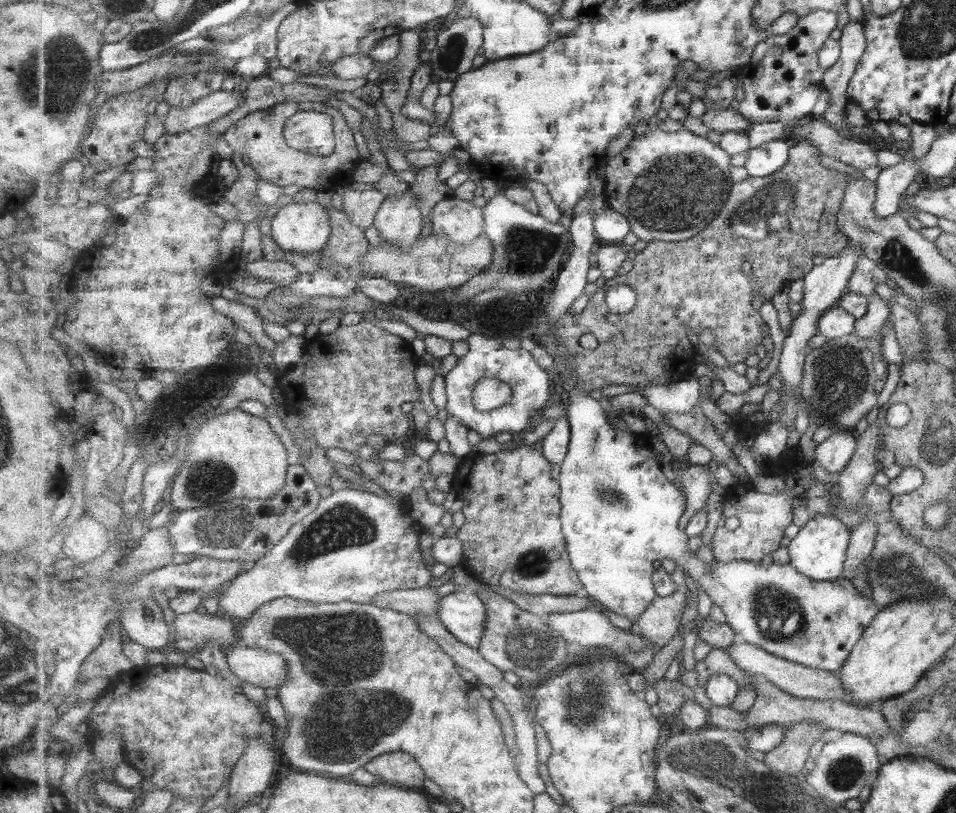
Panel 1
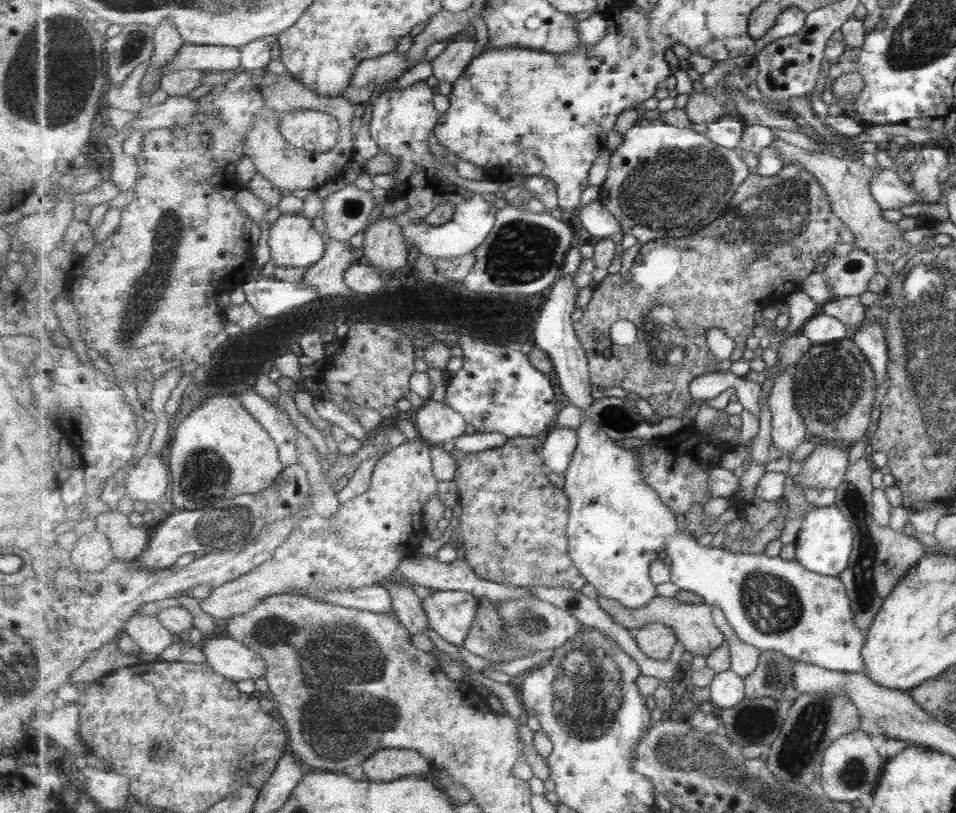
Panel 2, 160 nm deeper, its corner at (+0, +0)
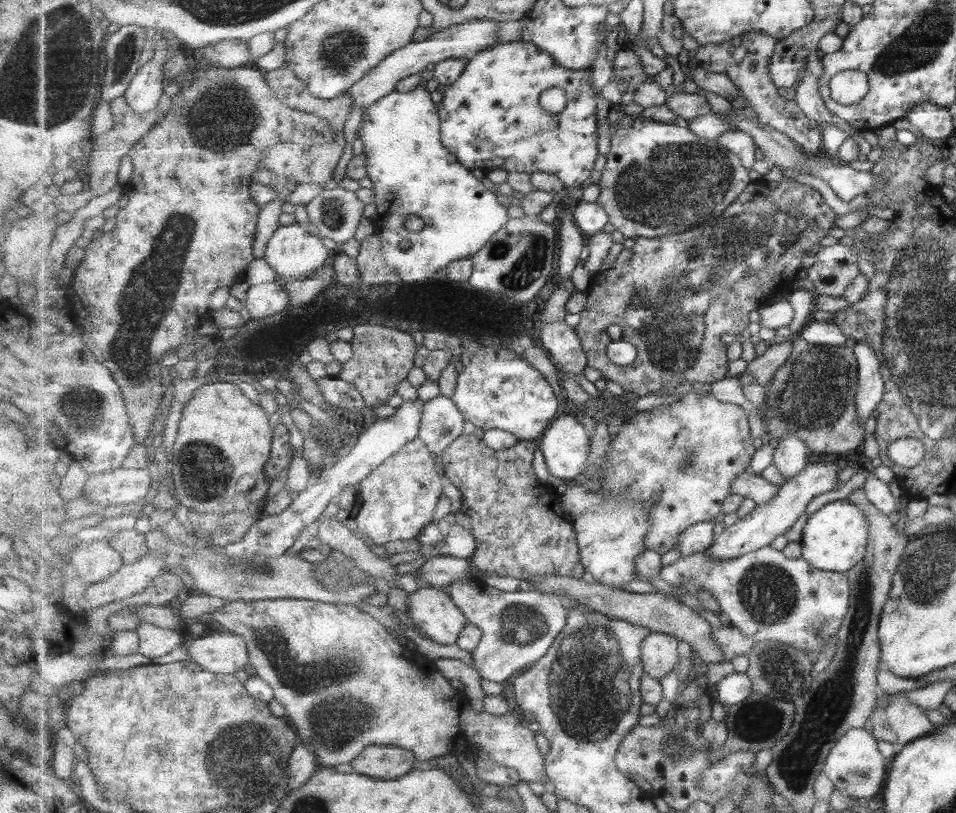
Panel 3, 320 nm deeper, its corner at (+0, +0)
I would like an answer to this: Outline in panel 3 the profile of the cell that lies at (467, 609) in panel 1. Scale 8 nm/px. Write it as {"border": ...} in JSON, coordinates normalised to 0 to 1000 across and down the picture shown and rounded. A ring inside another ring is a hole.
{"border":[[[445,721],[427,732],[428,768],[461,793],[477,792],[491,763],[481,745],[461,722]]]}

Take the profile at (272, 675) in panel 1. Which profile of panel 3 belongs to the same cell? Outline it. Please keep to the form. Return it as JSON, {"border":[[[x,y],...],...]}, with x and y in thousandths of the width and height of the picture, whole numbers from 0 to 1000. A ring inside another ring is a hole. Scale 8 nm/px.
{"border":[[[241,777],[206,784],[192,792],[199,812],[223,829],[244,829],[262,817],[256,785]]]}

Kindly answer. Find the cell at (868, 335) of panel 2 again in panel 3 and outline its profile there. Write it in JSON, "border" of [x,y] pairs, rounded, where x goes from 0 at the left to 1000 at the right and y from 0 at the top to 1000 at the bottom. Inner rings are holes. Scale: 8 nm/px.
{"border":[[[894,422],[891,434],[897,454],[897,480],[893,493],[900,524],[903,524],[909,513],[914,512],[926,485],[919,458],[922,442],[905,422]]]}

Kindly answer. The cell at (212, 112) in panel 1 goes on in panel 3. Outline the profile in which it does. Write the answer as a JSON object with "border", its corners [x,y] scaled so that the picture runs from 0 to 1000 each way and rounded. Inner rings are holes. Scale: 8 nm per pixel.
{"border":[[[131,118],[118,123],[120,156],[118,160],[103,167],[100,182],[95,187],[94,214],[93,219],[90,220],[92,225],[91,234],[97,235],[99,241],[107,241],[119,234],[123,228],[122,216],[124,216],[123,205],[127,194],[129,194],[129,191],[134,191],[137,181],[158,162],[158,159],[164,153],[164,149],[168,148],[174,141],[178,130],[179,123],[174,121],[160,138],[147,143],[135,130]]]}

